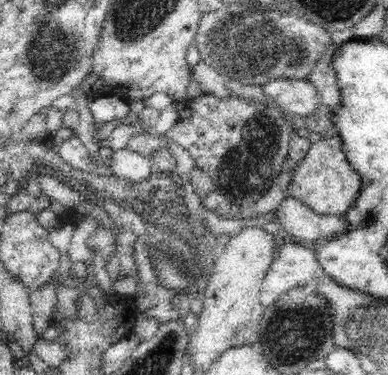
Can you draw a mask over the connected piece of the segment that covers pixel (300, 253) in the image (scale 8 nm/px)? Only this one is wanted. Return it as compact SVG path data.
M287 239L278 248L260 289L260 305L274 304L282 294L300 285L313 285L316 272L324 274L312 245Z

